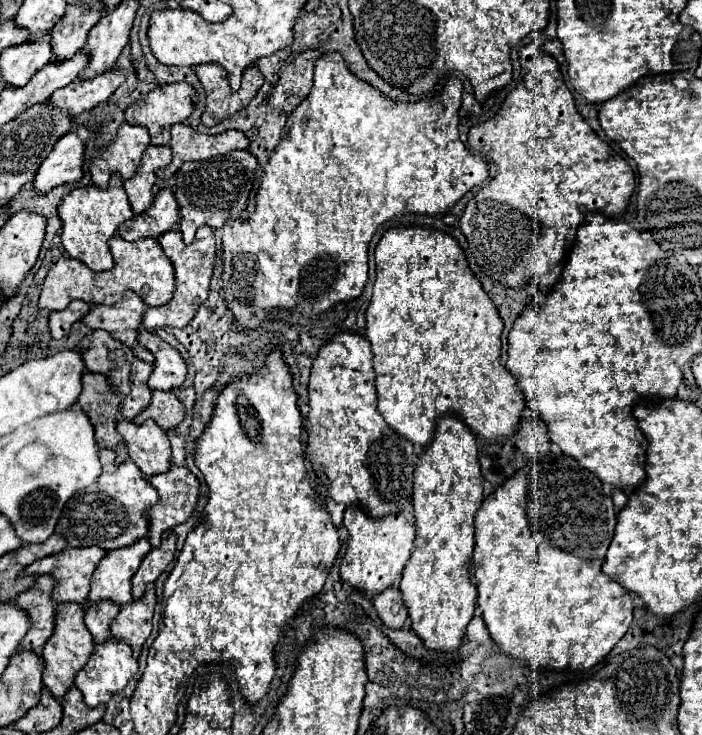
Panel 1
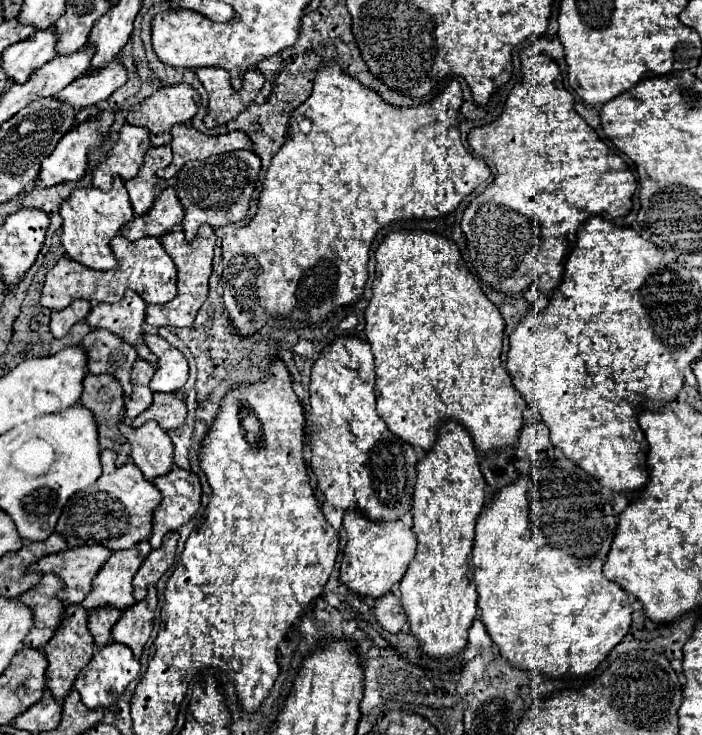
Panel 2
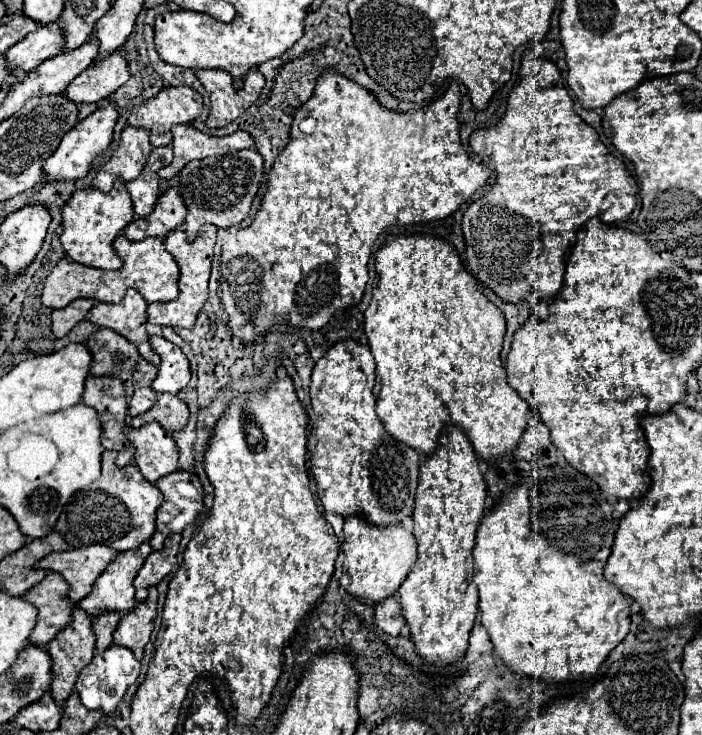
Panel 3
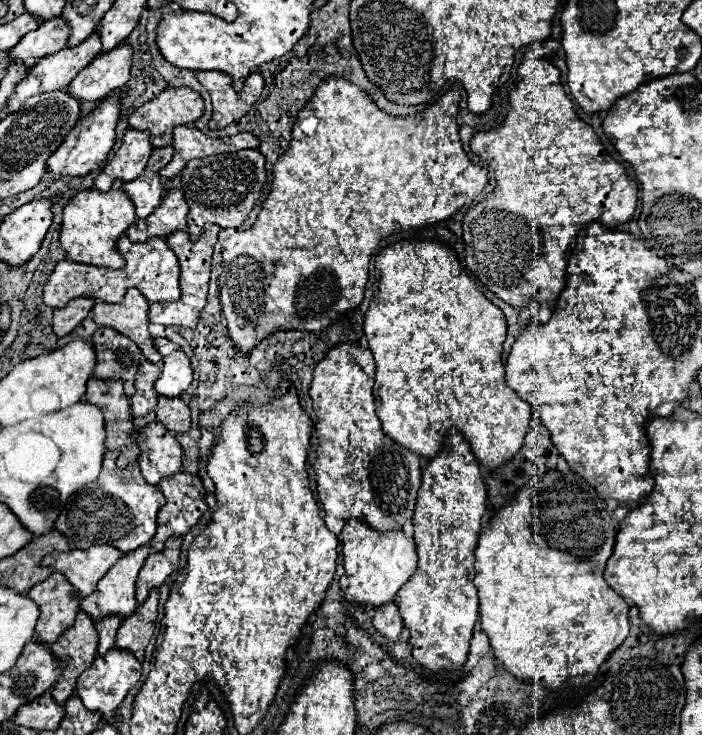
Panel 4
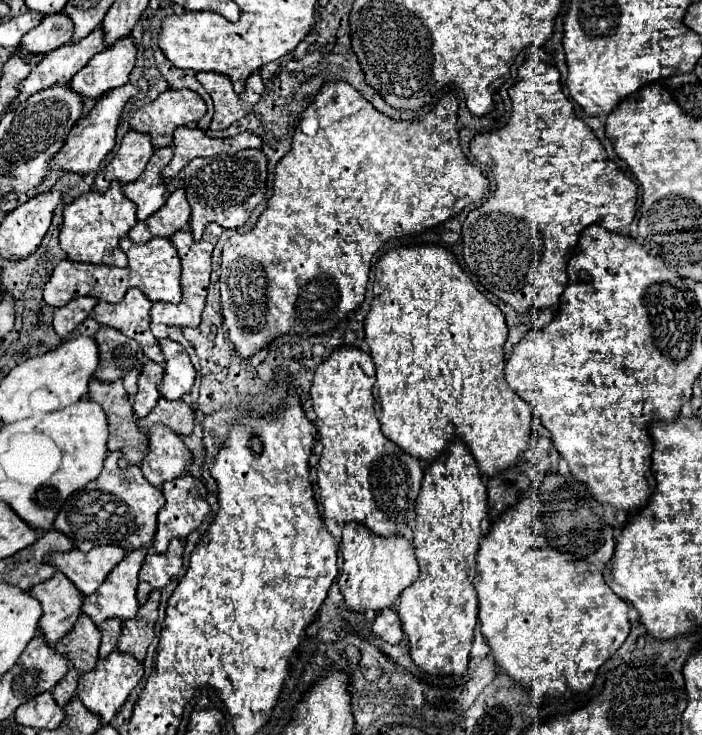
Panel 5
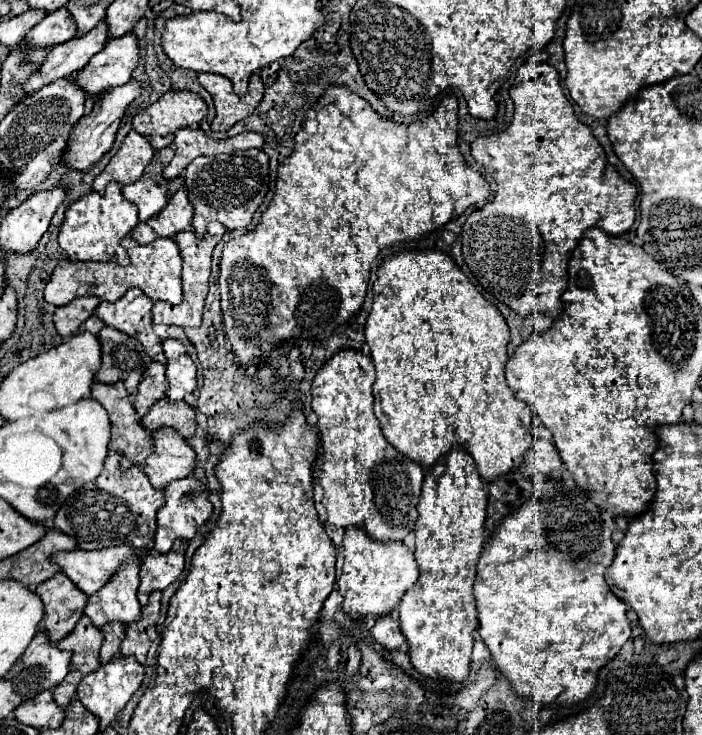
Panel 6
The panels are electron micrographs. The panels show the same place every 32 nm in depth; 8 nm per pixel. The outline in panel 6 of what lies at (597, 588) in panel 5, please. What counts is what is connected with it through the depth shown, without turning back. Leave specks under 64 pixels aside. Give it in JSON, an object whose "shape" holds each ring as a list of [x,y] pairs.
{"shape":[[[566,476],[564,484],[558,488],[552,486],[552,482],[550,482],[548,488],[538,496],[544,496],[544,498],[532,498],[518,512],[504,518],[504,522],[496,528],[492,540],[484,546],[484,552],[478,560],[478,576],[474,580],[474,600],[476,600],[476,610],[478,610],[478,634],[480,634],[482,642],[488,646],[494,666],[502,672],[502,676],[508,676],[508,682],[512,684],[512,692],[516,692],[518,696],[524,696],[524,698],[536,698],[544,706],[574,706],[574,704],[582,704],[584,700],[588,700],[594,694],[594,686],[596,686],[600,668],[606,666],[630,638],[630,622],[626,618],[628,608],[622,600],[618,600],[612,594],[612,590],[608,588],[608,584],[604,580],[604,572],[608,570],[608,566],[612,564],[614,554],[616,554],[616,546],[612,544],[612,538],[610,538],[612,532],[606,524],[610,520],[610,516],[596,510],[596,506],[584,496],[580,486],[574,484],[574,480],[570,476]]]}

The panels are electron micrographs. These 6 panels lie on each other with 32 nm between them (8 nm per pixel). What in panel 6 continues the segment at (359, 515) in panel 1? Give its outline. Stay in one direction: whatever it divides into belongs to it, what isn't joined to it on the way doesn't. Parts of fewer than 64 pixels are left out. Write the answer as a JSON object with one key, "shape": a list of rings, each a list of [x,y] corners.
{"shape":[[[348,528],[344,534],[344,566],[338,578],[338,590],[344,596],[344,614],[354,620],[364,620],[368,614],[374,618],[394,612],[404,596],[418,580],[418,566],[414,554],[402,542],[376,542],[360,528]]]}

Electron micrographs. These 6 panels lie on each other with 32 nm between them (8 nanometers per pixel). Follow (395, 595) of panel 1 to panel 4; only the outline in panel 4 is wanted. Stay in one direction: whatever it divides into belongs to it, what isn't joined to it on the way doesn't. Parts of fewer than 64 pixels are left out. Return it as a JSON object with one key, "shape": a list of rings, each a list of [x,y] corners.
{"shape":[[[392,602],[392,604],[386,604],[384,608],[378,608],[376,614],[374,614],[376,622],[376,630],[386,638],[386,640],[400,640],[400,634],[402,634],[402,618],[398,614],[398,606]]]}

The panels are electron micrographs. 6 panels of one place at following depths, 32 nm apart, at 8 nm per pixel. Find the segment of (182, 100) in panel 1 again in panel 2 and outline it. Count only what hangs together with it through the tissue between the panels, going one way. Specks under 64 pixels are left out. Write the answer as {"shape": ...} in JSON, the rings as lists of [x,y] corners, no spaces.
{"shape":[[[176,84],[176,86],[164,86],[158,92],[154,92],[150,98],[142,100],[140,104],[132,106],[128,112],[128,124],[132,126],[144,126],[150,130],[150,142],[152,146],[166,146],[170,144],[170,128],[180,122],[188,122],[198,114],[200,108],[200,94],[188,86],[188,84]]]}

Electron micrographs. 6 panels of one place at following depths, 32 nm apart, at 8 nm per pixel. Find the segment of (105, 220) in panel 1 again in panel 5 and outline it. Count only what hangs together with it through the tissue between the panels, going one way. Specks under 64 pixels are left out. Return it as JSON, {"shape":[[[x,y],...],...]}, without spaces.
{"shape":[[[114,180],[104,194],[90,190],[66,206],[60,230],[60,246],[74,262],[112,264],[124,268],[124,264],[128,264],[128,258],[118,242],[130,232],[136,222],[136,206],[122,194],[120,182]]]}

